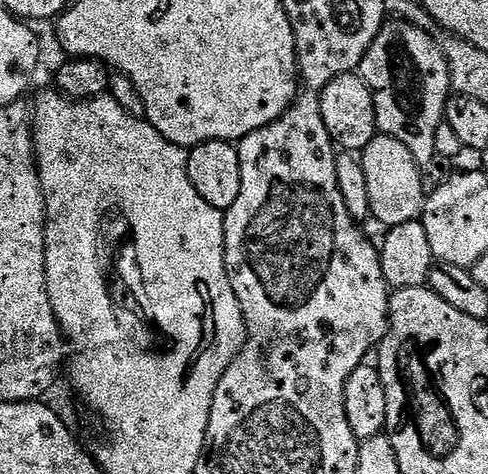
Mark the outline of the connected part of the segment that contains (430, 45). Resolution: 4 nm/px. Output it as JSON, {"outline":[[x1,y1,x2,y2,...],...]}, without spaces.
{"outline":[[388,19,376,35,372,47,368,47,356,72,364,79,364,83,368,83,374,96,379,134,400,139,400,143,412,151,412,159,416,159,418,165,429,167,436,153,436,127,444,123,446,104,452,95,448,59,444,59,444,51,438,42,431,34,412,23]]}

